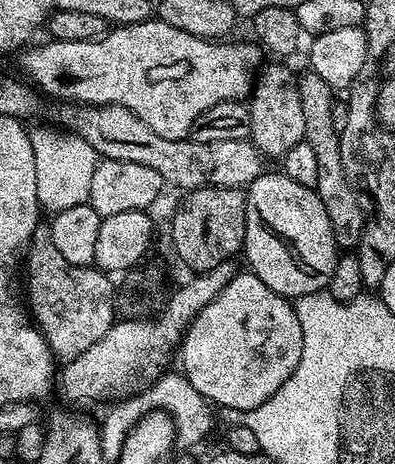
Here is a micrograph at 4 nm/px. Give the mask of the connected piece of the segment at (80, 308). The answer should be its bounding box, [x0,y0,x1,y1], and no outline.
[24,225,116,361]

